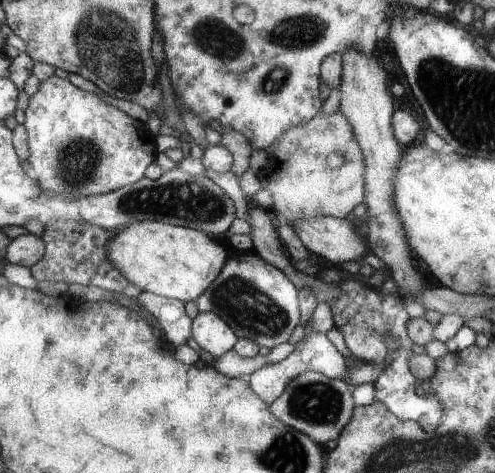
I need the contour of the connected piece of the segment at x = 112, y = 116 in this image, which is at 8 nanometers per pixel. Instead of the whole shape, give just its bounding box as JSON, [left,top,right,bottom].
[23,75,156,196]

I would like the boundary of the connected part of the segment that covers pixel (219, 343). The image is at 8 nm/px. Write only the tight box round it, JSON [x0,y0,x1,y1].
[191,312,239,358]

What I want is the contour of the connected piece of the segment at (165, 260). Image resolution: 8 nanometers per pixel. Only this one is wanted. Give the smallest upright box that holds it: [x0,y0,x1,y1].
[107,221,228,303]

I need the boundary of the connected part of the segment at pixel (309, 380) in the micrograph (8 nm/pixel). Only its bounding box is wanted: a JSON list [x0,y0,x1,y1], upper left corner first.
[269,371,355,446]

